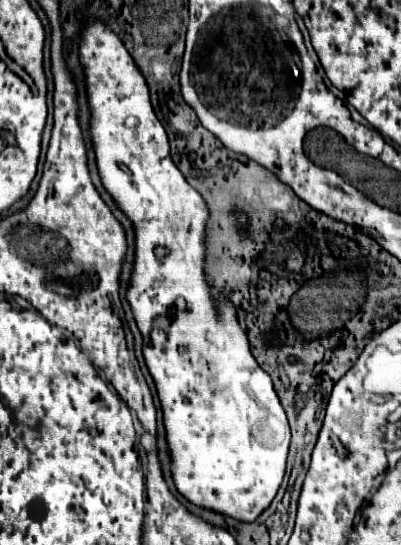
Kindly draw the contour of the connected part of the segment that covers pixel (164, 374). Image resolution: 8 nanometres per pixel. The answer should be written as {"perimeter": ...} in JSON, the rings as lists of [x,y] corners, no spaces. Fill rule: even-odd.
{"perimeter":[[[102,22],[86,26],[80,42],[80,60],[88,80],[88,102],[92,110],[90,132],[100,178],[136,230],[136,260],[128,302],[142,332],[144,360],[156,382],[162,404],[176,488],[196,506],[252,522],[270,506],[284,478],[290,446],[286,412],[272,386],[270,374],[260,368],[250,352],[248,334],[238,322],[234,302],[226,292],[214,294],[208,284],[204,266],[210,212],[200,192],[186,182],[170,156],[168,136],[152,110],[144,76],[122,40]],[[122,166],[126,166],[128,172],[124,172]]]}

